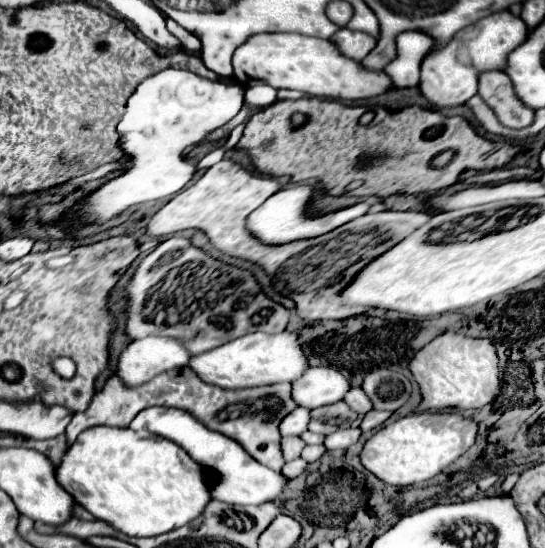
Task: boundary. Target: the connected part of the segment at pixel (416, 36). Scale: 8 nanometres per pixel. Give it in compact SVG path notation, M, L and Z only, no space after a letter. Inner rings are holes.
M401 32L401 36L395 36L395 46L397 56L383 68L383 72L391 78L395 88L417 86L421 56L433 48L433 40L429 40L425 32Z

